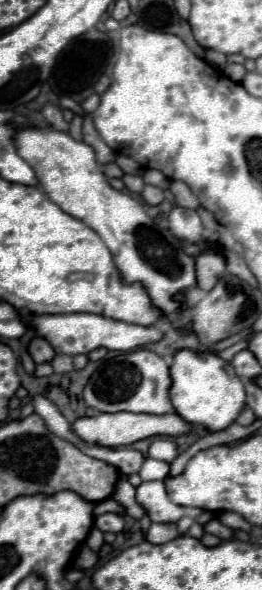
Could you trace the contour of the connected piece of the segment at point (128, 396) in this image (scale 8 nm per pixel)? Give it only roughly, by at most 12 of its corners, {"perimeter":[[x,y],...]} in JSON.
{"perimeter":[[149,349],[103,361],[83,401],[163,415],[169,363]]}

